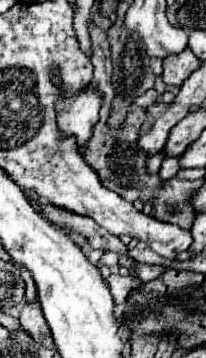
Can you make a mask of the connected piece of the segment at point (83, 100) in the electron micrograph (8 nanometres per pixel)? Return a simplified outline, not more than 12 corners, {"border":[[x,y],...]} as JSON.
{"border":[[84,88],[58,104],[58,126],[84,146],[102,98]]}

